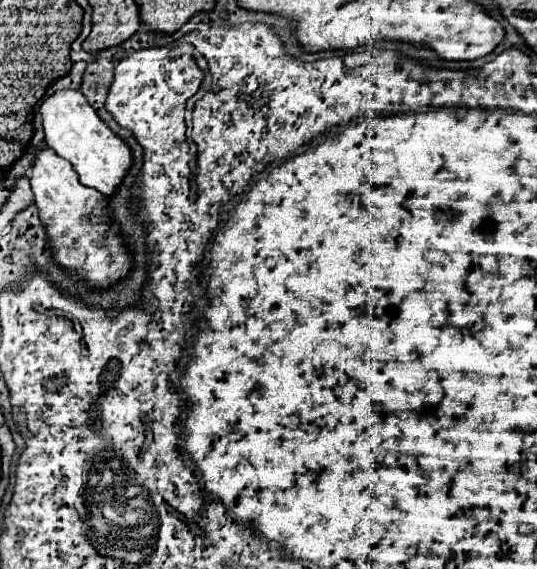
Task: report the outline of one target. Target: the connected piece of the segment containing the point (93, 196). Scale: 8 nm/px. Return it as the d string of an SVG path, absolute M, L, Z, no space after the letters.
M49 146L35 150L31 168L31 190L39 208L39 218L47 226L47 238L51 242L55 260L77 272L93 288L107 288L127 276L131 256L117 236L119 228L109 226L109 210L105 212L105 196L93 188L85 188L73 166L57 156Z

